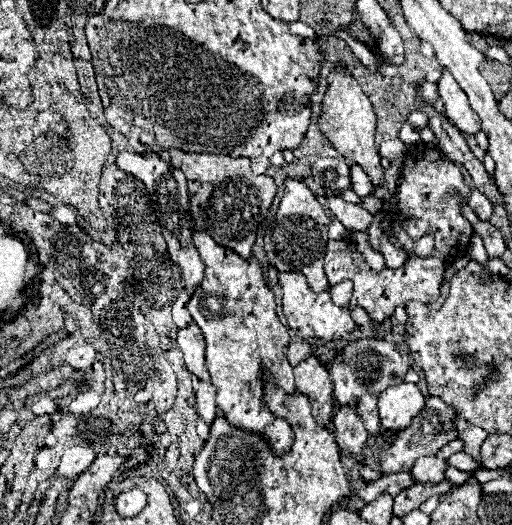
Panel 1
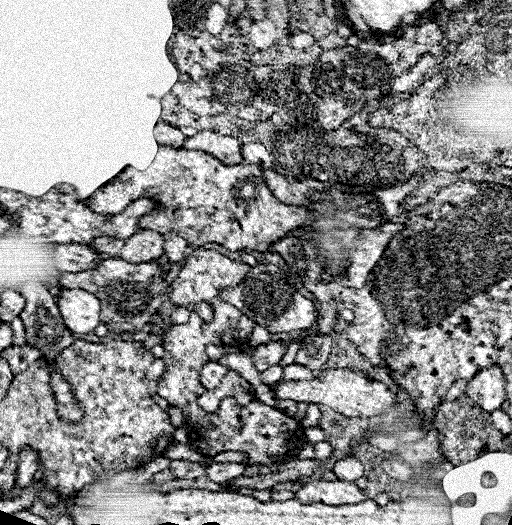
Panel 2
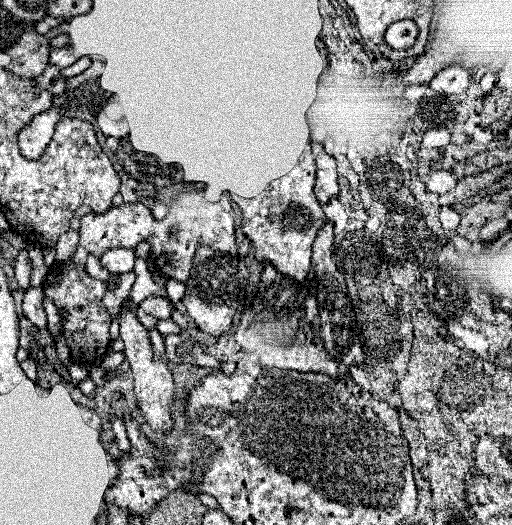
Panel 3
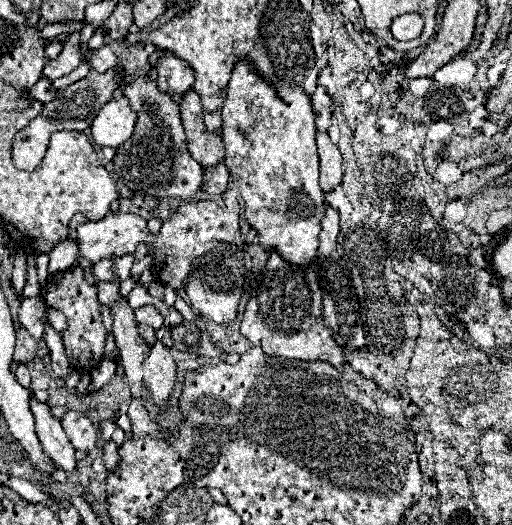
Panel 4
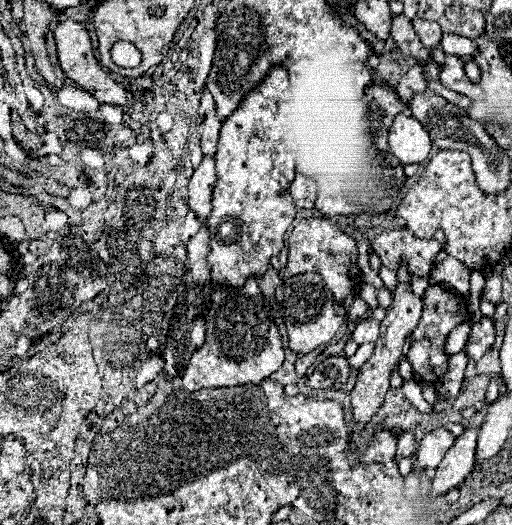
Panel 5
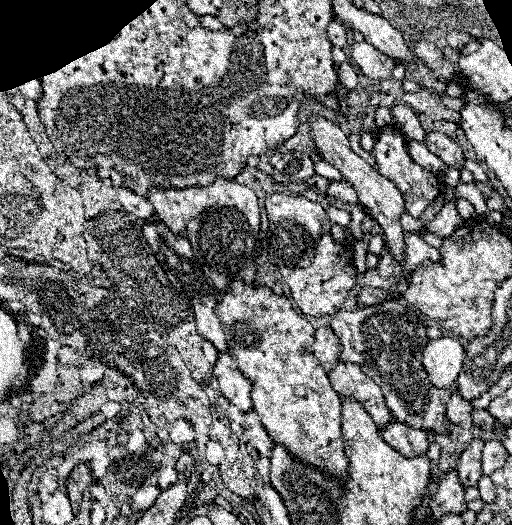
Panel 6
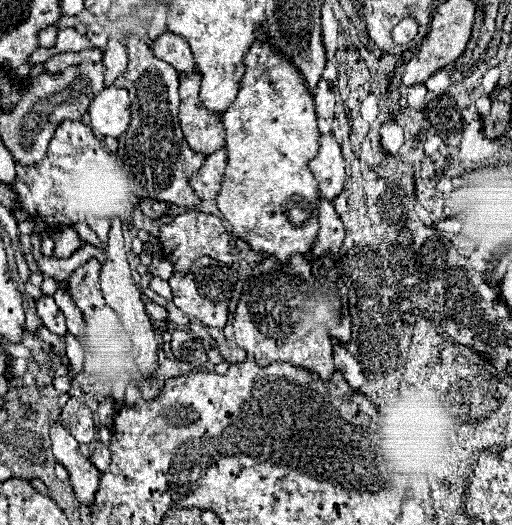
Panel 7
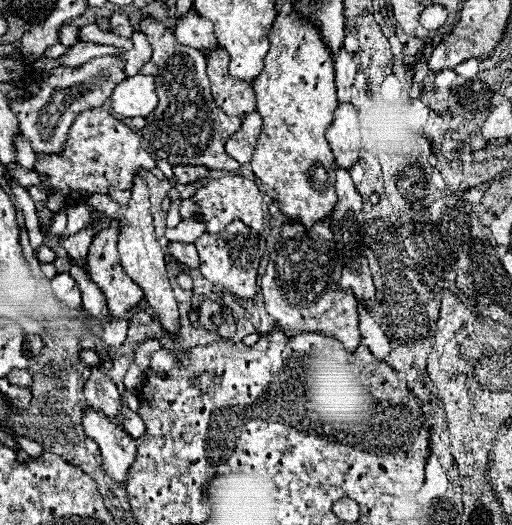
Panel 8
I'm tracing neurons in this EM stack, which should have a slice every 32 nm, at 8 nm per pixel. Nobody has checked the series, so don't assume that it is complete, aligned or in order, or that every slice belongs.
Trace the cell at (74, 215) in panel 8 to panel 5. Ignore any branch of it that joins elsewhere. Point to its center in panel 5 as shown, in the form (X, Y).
(453, 273)

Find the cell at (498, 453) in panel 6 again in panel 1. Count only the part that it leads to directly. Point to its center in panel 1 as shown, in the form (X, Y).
(416, 519)

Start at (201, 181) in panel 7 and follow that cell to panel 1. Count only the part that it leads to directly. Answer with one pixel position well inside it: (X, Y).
(296, 351)

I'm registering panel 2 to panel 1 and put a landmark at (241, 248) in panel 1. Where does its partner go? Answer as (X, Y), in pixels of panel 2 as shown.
(285, 246)

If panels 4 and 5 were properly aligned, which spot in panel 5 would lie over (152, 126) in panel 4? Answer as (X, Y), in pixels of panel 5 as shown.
(368, 141)

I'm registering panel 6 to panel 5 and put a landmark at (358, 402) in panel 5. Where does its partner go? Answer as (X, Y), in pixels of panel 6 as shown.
(312, 128)

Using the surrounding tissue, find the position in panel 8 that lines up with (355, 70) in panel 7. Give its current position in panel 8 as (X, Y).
(378, 47)

